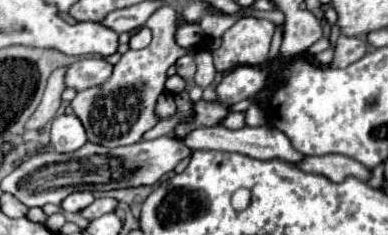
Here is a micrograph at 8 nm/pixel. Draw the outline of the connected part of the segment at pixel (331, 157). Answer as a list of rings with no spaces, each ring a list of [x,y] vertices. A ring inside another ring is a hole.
[[[326,154],[326,156],[306,156],[300,164],[302,170],[306,172],[316,172],[316,174],[324,174],[328,176],[332,182],[342,182],[348,176],[354,176],[362,182],[368,182],[372,172],[362,166],[360,162],[348,158],[348,156],[340,156],[340,154]]]

